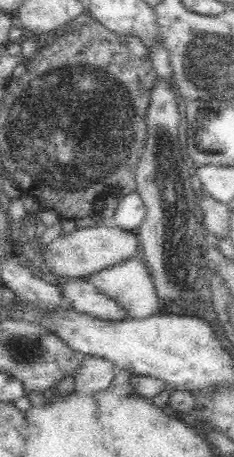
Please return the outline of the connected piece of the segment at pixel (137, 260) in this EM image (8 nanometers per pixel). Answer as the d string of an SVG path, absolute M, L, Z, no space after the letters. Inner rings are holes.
M136 255L115 264L112 267L102 269L102 271L80 277L80 282L86 282L94 287L94 290L98 291L98 293L120 302L120 305L130 312L130 317L128 318L143 318L161 313L160 305L157 303L154 284L152 284L150 273L142 257Z

